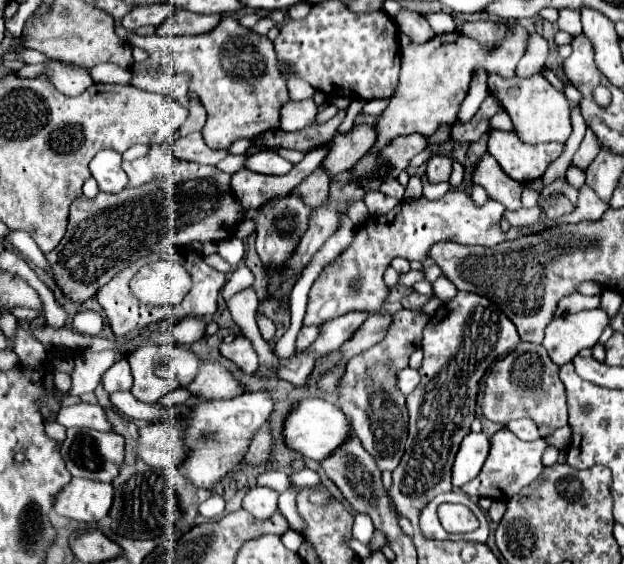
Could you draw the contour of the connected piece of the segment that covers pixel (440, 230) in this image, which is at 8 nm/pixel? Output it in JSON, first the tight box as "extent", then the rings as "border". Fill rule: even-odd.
{"extent":[304,185,608,325],"border":[[[582,185],[578,205],[570,215],[566,215],[558,221],[548,219],[544,225],[536,223],[522,231],[512,227],[508,233],[502,233],[498,227],[498,219],[504,213],[504,205],[494,199],[488,199],[482,207],[476,207],[464,191],[450,189],[438,201],[430,201],[424,195],[418,199],[412,199],[412,201],[404,201],[404,203],[400,203],[400,209],[394,209],[392,213],[382,215],[382,217],[370,217],[366,223],[362,223],[356,229],[354,243],[322,271],[322,275],[316,279],[316,283],[310,289],[304,325],[320,325],[322,321],[330,321],[348,311],[376,313],[388,295],[388,287],[382,281],[382,273],[394,257],[404,257],[408,261],[422,261],[422,259],[426,259],[428,249],[434,243],[444,241],[444,239],[458,241],[462,245],[492,247],[500,241],[516,239],[516,237],[520,237],[520,233],[522,235],[536,233],[536,231],[540,231],[544,227],[552,227],[556,223],[578,223],[584,219],[600,219],[606,209],[608,209],[608,203],[604,203],[588,185]]]}

